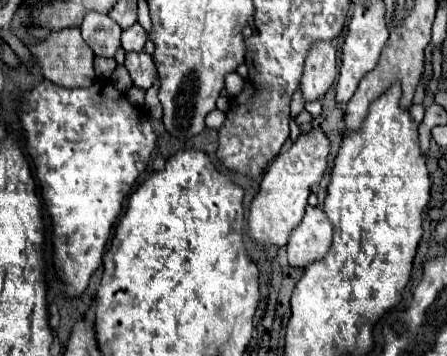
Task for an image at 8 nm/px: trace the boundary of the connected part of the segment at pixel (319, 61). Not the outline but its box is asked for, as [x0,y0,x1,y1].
[301,41,337,99]

